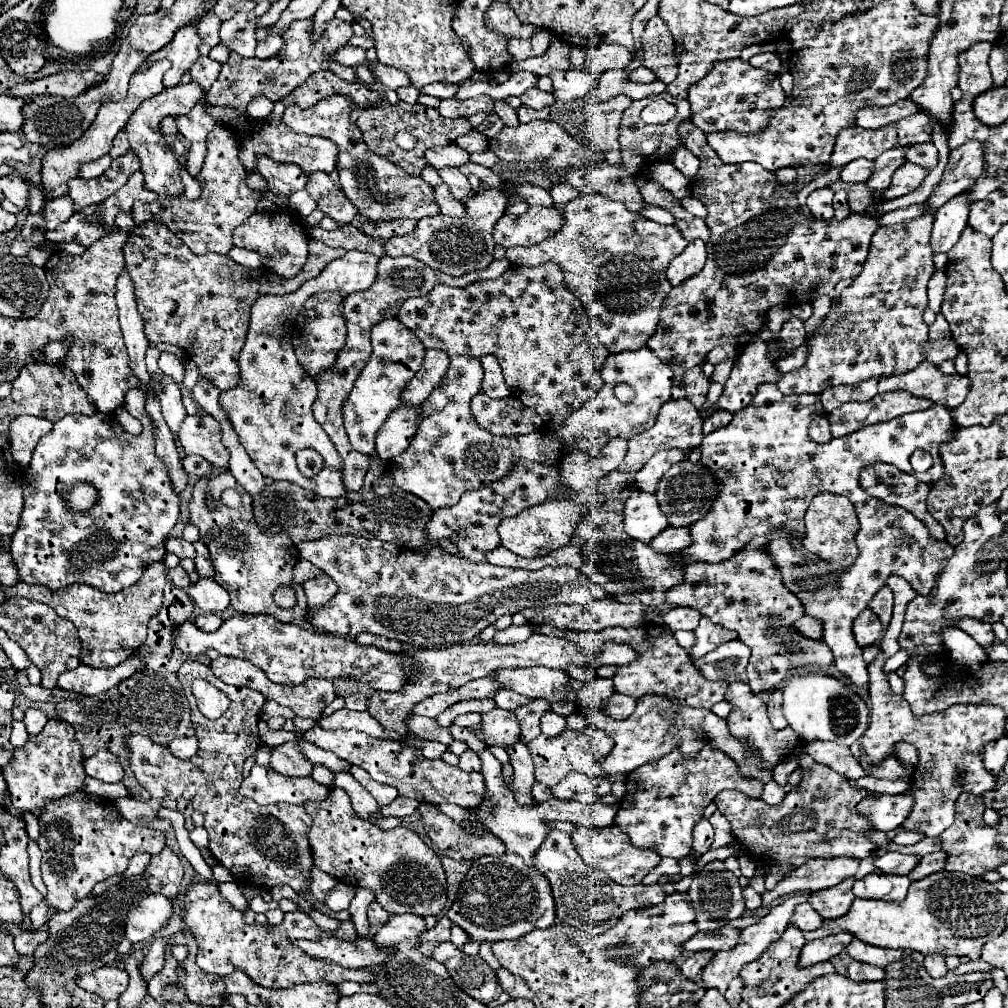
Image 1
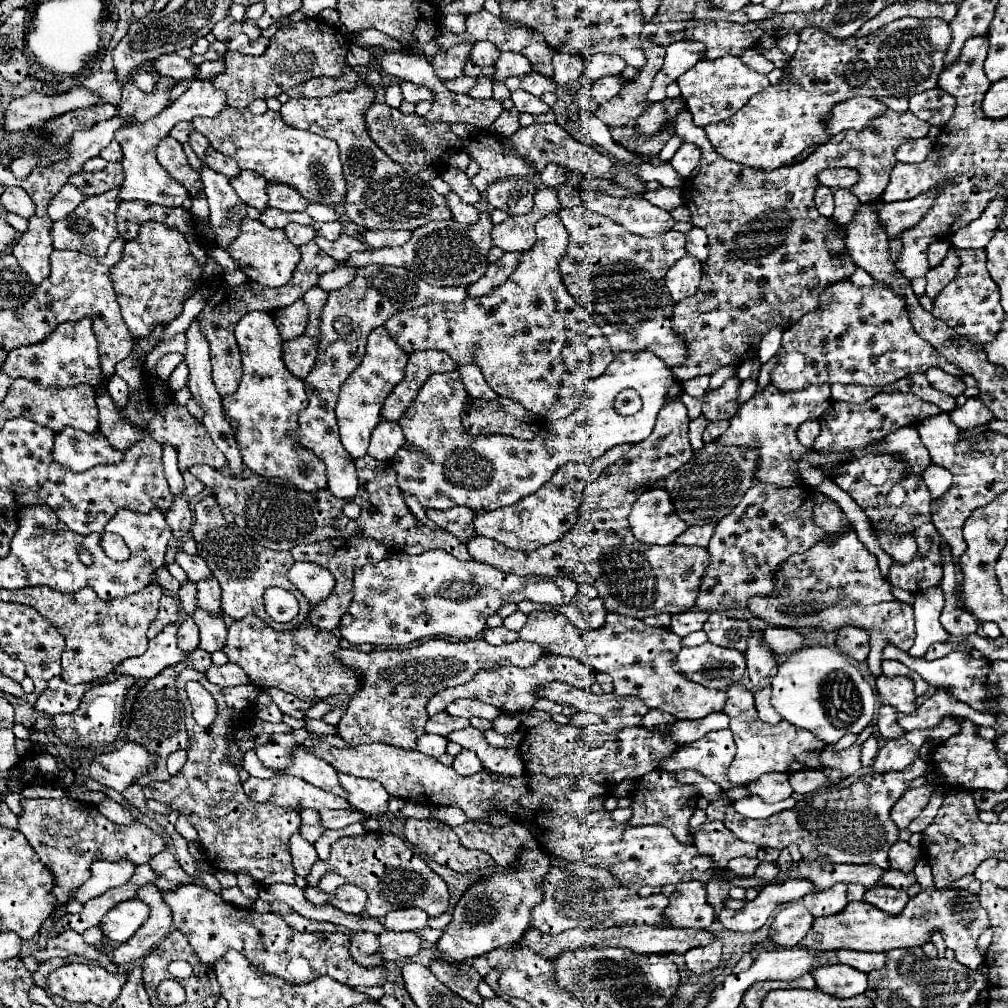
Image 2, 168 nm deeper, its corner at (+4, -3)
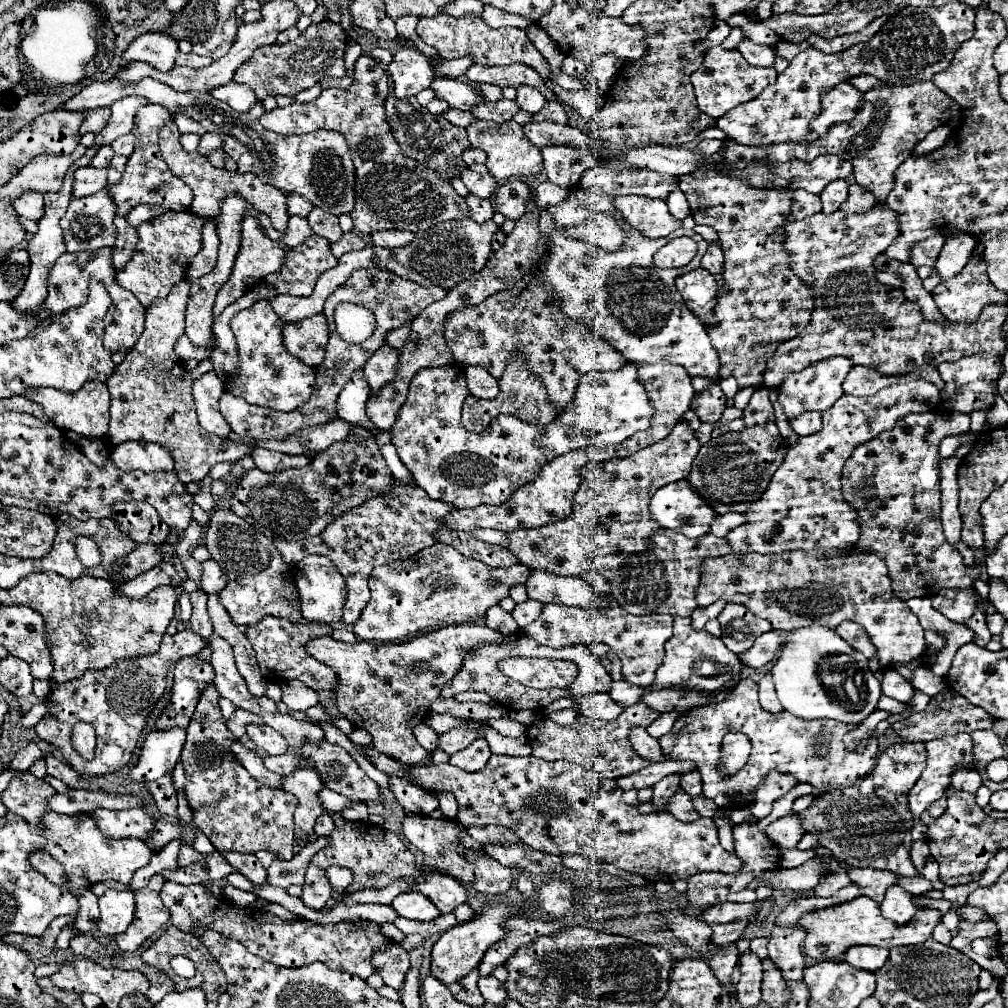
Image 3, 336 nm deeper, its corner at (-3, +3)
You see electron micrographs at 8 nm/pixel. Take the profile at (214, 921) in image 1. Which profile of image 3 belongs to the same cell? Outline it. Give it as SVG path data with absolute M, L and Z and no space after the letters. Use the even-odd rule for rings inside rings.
M166 882L160 890L160 898L164 906L170 910L172 924L182 930L190 932L194 922L202 922L210 930L220 932L226 938L238 940L248 948L248 952L260 956L266 962L296 968L312 962L322 962L332 970L342 970L360 976L366 980L372 972L372 954L378 950L386 950L390 940L380 932L380 926L370 920L354 920L354 922L338 922L338 924L326 924L316 926L308 920L296 920L286 922L278 916L258 908L248 906L240 908L232 900L218 900L214 898L202 884L200 886L184 886L178 882Z

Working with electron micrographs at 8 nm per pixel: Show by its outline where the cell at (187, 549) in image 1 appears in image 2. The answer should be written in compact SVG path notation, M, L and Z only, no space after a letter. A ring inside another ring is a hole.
M177 552L175 562L187 572L189 580L193 580L193 582L199 582L199 580L203 580L203 578L207 578L207 576L211 574L211 570L207 568L205 560L203 560L199 554L189 556L189 554L185 554L185 552Z

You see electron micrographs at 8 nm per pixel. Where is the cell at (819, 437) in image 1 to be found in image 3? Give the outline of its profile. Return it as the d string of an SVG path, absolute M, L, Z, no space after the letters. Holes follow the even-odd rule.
M806 412L806 414L800 414L798 418L790 420L790 428L792 428L798 436L810 436L810 434L814 434L816 430L820 430L820 426L822 426L820 412Z

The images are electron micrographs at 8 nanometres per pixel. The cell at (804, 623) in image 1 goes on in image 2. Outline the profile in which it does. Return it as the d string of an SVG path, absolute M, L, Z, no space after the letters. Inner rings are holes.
M767 628L765 630L765 642L771 646L771 650L775 654L791 654L791 652L797 652L799 648L803 648L803 636L793 630L793 628Z

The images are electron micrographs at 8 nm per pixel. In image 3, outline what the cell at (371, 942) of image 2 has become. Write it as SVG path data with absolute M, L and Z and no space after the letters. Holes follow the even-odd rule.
M390 942L388 950L376 952L372 962L374 962L376 972L384 978L384 984L394 988L394 990L398 990L402 986L404 976L406 976L408 968L410 968L408 952L396 942Z

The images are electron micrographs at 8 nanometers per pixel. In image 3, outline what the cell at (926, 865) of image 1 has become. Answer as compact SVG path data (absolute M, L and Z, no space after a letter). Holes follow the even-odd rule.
M854 868L850 870L850 880L860 888L862 896L872 898L874 902L882 902L884 900L884 892L888 886L894 884L894 880L898 878L896 874L890 874L886 870L874 870L874 868Z

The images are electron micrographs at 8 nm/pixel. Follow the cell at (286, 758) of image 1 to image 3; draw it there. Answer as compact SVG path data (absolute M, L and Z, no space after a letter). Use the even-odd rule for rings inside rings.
M248 724L246 726L246 732L248 732L250 740L258 748L266 750L268 754L284 754L286 748L288 748L288 742L282 738L282 734L278 734L270 726L264 726L264 724Z

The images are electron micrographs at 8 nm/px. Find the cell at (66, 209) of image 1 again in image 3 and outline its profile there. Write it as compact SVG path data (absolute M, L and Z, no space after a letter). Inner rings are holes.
M86 166L86 168L78 168L76 176L74 176L74 198L84 198L84 196L92 196L98 190L106 188L106 168L98 170L94 166Z

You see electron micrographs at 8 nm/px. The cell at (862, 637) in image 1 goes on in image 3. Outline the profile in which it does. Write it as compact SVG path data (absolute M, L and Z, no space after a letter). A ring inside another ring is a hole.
M842 622L836 632L858 652L862 652L866 658L872 658L876 654L876 648L874 644L870 642L866 630L860 626L860 624L854 624L854 622Z

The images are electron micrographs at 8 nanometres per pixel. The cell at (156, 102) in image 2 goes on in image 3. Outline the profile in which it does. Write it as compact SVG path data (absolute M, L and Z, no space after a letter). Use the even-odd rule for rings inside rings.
M126 96L120 102L114 102L110 106L110 110L112 110L110 122L96 136L94 144L96 146L106 146L106 144L112 144L118 136L130 134L130 130L134 126L134 114L136 114L138 106L144 106L144 104L148 104L148 100L140 98L140 96Z

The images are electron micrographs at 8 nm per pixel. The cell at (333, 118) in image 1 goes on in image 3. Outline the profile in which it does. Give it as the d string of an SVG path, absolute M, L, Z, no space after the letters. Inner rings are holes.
M362 54L354 64L354 84L350 88L328 88L314 102L294 102L286 108L266 110L260 122L272 132L288 136L314 130L336 130L344 134L356 166L356 208L350 216L354 230L360 234L378 230L408 230L416 234L446 220L470 218L466 200L456 194L448 180L402 154L384 114L386 94L388 76L384 68L374 58Z

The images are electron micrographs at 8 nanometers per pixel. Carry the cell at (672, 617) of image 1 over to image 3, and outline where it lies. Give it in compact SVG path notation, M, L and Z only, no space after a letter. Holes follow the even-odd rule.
M718 600L718 602L714 602L712 606L708 606L708 608L696 608L694 612L692 612L692 626L696 628L696 630L700 630L700 628L704 628L704 624L708 622L708 620L714 620L714 618L718 618L718 614L724 610L724 606L726 606L726 602L722 602L722 600Z

